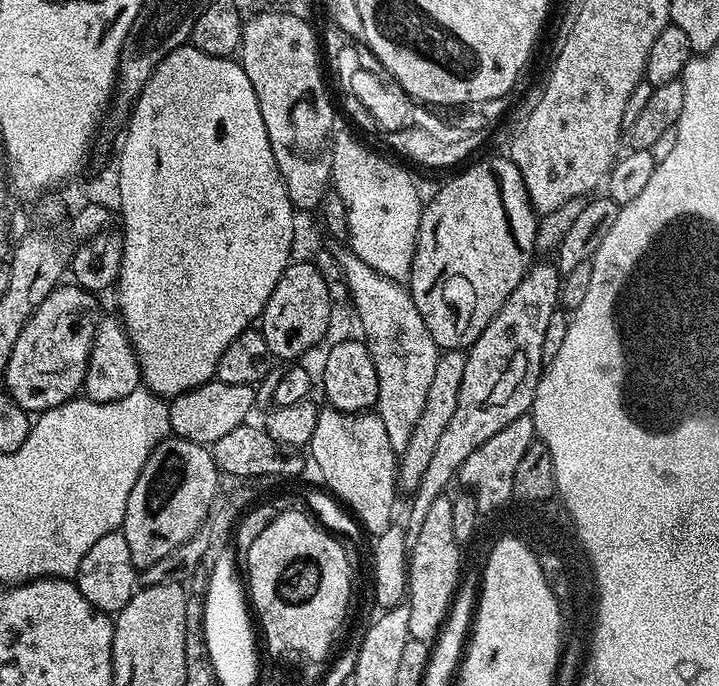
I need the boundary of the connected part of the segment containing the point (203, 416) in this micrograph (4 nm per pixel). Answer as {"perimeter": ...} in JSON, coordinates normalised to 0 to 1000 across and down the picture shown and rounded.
{"perimeter":[[[296,551],[278,566],[266,566],[263,571],[238,579],[234,589],[238,634],[271,647],[300,647],[303,638],[314,638],[320,627],[337,621],[349,608],[345,605],[357,593],[355,571],[355,564],[349,560],[321,560]]]}

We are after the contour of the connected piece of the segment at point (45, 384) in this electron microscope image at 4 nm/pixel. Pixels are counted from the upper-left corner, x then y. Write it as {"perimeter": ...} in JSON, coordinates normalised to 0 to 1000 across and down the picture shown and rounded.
{"perimeter":[[[85,413],[31,475],[3,554],[11,564],[8,576],[33,601],[54,603],[79,595],[115,567],[136,465],[134,437],[129,427],[106,418],[104,413]]]}

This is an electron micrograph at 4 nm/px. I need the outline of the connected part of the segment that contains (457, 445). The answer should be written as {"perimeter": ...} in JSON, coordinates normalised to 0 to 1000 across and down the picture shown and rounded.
{"perimeter":[[[741,383],[726,411],[715,417],[715,429],[704,434],[698,452],[687,458],[682,475],[676,475],[656,506],[650,509],[636,596],[619,631],[609,638],[608,655],[598,668],[581,714],[572,724],[573,738],[562,759],[565,802],[569,808],[581,790],[599,733],[623,714],[620,711],[629,700],[633,701],[643,673],[665,650],[698,627],[700,621],[707,621],[716,609],[730,605],[739,596],[747,558],[755,547],[755,491],[766,461],[776,453],[780,413],[782,398],[772,383]]]}

